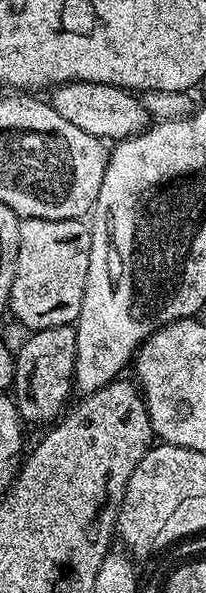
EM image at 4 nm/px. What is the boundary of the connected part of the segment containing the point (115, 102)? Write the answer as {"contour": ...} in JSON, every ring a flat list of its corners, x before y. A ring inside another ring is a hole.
{"contour":[[88,81,59,83,49,92,48,102,71,125,76,125,79,129,84,129,84,133,92,133,92,137,103,141,117,141,138,135,152,123,151,115,146,111,141,98,116,85]]}

